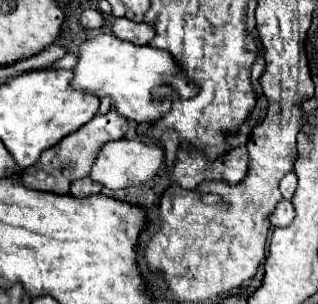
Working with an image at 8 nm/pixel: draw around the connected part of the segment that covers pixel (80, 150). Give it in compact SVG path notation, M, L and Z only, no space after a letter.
M111 107L111 111L107 115L95 115L87 125L79 127L75 133L67 135L65 139L61 139L55 147L43 151L43 155L39 157L39 161L27 169L21 175L21 181L25 187L29 189L39 189L39 191L51 191L57 195L69 193L69 185L75 179L83 179L89 175L89 169L95 161L97 151L107 143L107 141L115 141L125 137L127 133L127 119L117 115L117 111Z

